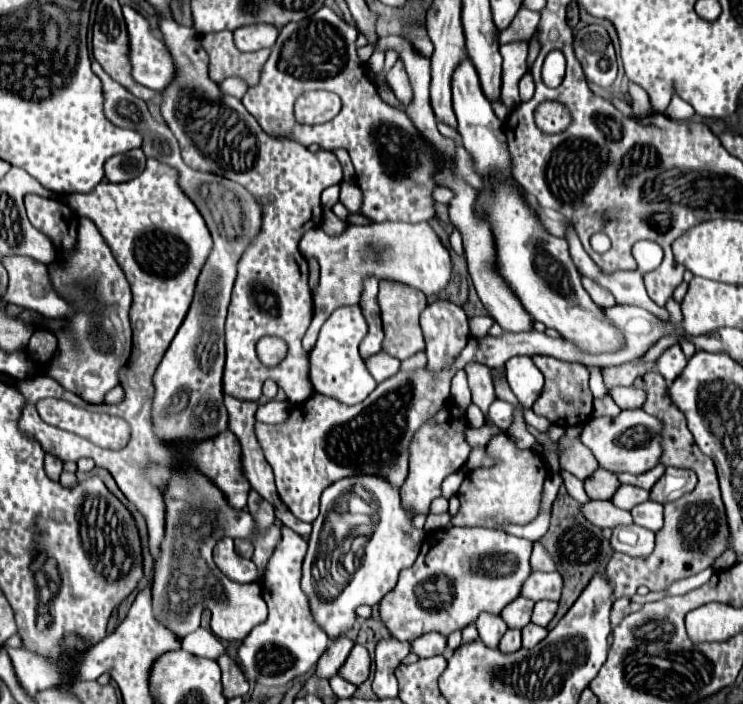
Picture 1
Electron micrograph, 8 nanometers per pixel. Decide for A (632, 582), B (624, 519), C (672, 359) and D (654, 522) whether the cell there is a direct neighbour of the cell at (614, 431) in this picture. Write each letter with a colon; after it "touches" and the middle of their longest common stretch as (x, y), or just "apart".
A: touches (664, 429)
B: apart
C: apart
D: apart

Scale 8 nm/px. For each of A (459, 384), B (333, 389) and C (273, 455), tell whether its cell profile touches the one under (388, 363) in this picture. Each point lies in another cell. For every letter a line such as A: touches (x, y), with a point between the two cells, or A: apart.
A: apart
B: touches (369, 372)
C: touches (388, 377)

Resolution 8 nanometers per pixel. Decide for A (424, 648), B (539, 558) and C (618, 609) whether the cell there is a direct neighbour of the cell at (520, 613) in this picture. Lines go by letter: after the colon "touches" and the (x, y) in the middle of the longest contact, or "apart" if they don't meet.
A: apart
B: apart
C: apart

